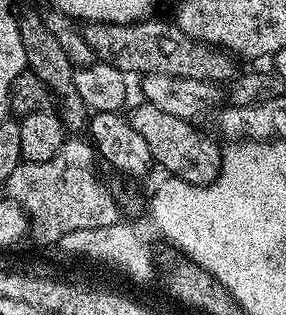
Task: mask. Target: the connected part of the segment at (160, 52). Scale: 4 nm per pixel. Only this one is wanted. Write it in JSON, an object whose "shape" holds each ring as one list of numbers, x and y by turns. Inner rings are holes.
{"shape":[[144,19,130,25,118,25,108,21,89,21,82,26,83,37,89,43,89,47,93,47,98,60,105,62,107,65,117,67,121,72,128,75,134,75,134,73,139,73,138,75,156,73,157,75,177,75,181,79,201,79,212,83,220,83,219,81,227,80,227,82,230,82,236,76,236,58,228,53,226,49,221,49,217,45,207,45,203,41,198,41,189,35,185,35,185,31,178,29,170,20,151,20]]}

